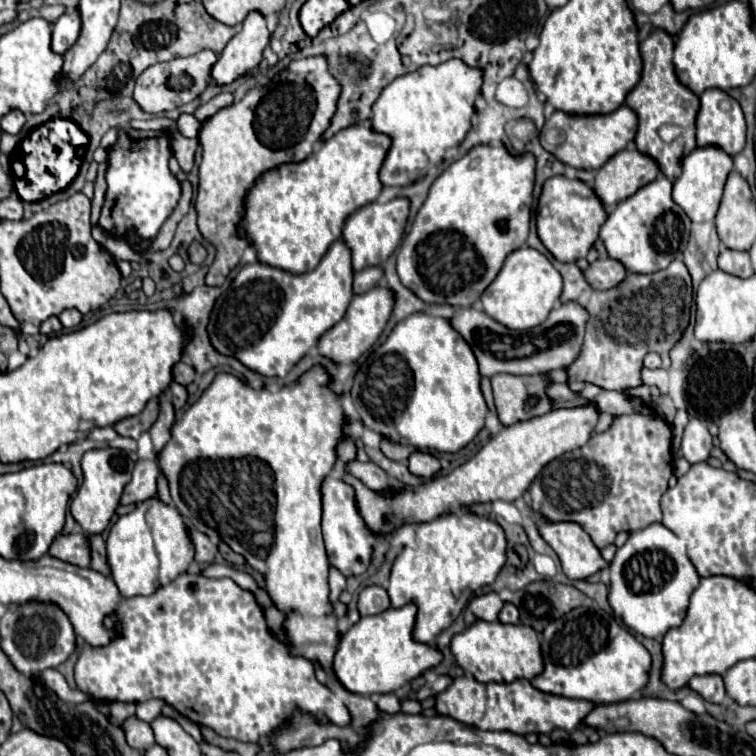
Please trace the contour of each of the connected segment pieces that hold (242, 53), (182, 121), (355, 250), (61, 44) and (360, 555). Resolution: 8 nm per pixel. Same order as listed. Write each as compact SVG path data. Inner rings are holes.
M257 10L249 12L243 20L241 30L229 40L219 60L213 66L213 80L217 84L231 84L251 68L259 66L263 58L263 50L269 44L271 32L267 30L267 22L263 14Z
M181 114L177 120L177 130L187 138L197 138L199 128L201 128L201 122L191 114Z
M395 198L387 204L371 202L371 204L359 208L357 212L353 212L345 220L343 242L351 250L351 264L353 264L355 272L369 268L369 266L381 266L393 254L393 250L399 246L399 242L403 238L407 214L409 214L409 200Z
M65 12L55 24L53 24L53 40L51 40L51 48L57 54L65 54L75 40L79 38L81 32L81 14L75 12Z
M327 476L321 484L321 504L323 504L323 540L331 566L339 568L345 576L359 576L367 570L371 560L371 550L375 536L369 536L357 506L353 504L353 488L343 480Z

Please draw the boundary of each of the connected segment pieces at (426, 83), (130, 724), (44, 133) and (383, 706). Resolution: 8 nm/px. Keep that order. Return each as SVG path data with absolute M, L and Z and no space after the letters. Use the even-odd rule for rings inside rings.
M453 58L439 66L425 66L393 80L373 104L371 124L375 132L391 138L385 162L379 172L383 186L407 186L425 176L425 172L441 162L447 148L459 146L475 114L473 102L481 90L481 70Z
M131 716L131 718L125 720L123 728L125 728L125 734L127 734L127 740L129 740L131 748L137 748L139 752L145 752L147 748L151 748L155 744L153 728L147 722L141 722L139 718Z
M53 118L41 124L39 128L35 128L33 132L29 132L19 144L23 152L25 176L15 180L15 190L21 196L21 200L37 202L37 200L43 200L45 196L51 196L67 188L79 172L81 158L85 154L87 144L89 144L89 138L85 136L85 132L81 132L81 128L75 122L65 118Z
M377 694L373 700L383 714L397 714L401 710L401 702L395 694Z

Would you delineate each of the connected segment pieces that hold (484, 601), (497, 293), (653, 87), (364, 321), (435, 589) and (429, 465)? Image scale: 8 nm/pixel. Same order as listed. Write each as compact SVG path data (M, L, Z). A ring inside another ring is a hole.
M489 592L489 594L483 594L483 596L473 598L473 600L467 604L463 616L465 616L465 622L467 622L467 624L473 624L475 620L493 622L493 620L497 620L501 608L503 608L501 598L499 598L495 592Z
M521 246L517 252L511 252L507 256L507 260L505 260L501 272L497 274L497 278L493 280L493 284L489 284L489 288L481 294L481 302L483 302L483 310L499 324L503 324L511 330L531 330L547 320L547 314L559 302L559 296L561 296L561 274L553 268L553 264L549 264L549 260L541 252L537 252L535 248L529 248L529 246Z
M653 30L639 46L641 58L643 58L643 72L639 84L627 94L625 106L629 106L637 114L637 136L635 146L645 156L653 158L661 170L663 176L669 180L675 180L681 176L681 160L697 146L695 144L695 116L699 108L699 96L693 94L689 88L685 88L673 68L673 38L667 32ZM663 124L677 124L681 126L681 136L675 138L673 144L665 144L657 130Z
M373 288L361 296L353 296L345 316L319 338L319 342L317 342L319 354L323 358L335 362L337 366L355 362L363 352L367 352L379 340L379 336L391 316L393 302L395 300L393 300L393 294L389 288Z
M461 512L461 514L447 514L439 516L433 522L421 524L415 532L415 546L413 548L403 548L403 552L393 560L391 566L391 576L389 576L389 588L387 594L391 598L393 608L401 608L409 602L413 602L419 608L415 628L413 628L413 638L423 644L433 644L439 632L443 632L465 608L467 600L473 594L473 586L485 586L491 584L499 570L505 564L505 532L503 528L491 520L491 518L479 518L471 512Z
M413 452L409 456L409 470L411 474L415 476L421 476L421 478L433 478L433 474L439 472L439 460L435 456L431 456L429 452Z

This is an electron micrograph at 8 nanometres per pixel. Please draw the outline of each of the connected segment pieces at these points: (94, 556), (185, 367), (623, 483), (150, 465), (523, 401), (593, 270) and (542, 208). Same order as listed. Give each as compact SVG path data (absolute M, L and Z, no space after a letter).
M89 534L87 536L89 546L91 546L91 568L109 576L109 568L105 568L105 542L99 534Z
M177 362L177 364L173 366L173 380L179 382L181 386L191 384L193 378L195 378L195 370L193 370L193 366L189 366L189 364L185 364L185 362Z
M637 412L615 416L613 426L577 454L573 462L569 462L569 454L555 458L533 480L529 492L535 512L553 522L577 522L599 550L613 544L621 530L635 532L661 520L659 500L673 474L671 426L665 420Z
M139 460L133 470L133 480L123 490L121 504L139 504L147 498L153 498L157 494L157 476L159 468L155 460Z
M497 374L491 378L491 384L497 416L503 426L511 426L521 420L531 420L551 410L551 400L545 396L545 388L549 382L543 374Z
M599 258L593 264L589 264L587 270L583 270L587 284L595 290L609 290L617 286L625 278L625 274L625 266L611 258Z
M553 176L553 180L545 180L539 206L537 206L537 234L545 248L561 262L575 262L577 258L585 258L589 248L599 236L599 228L607 218L603 202L597 194L585 186L581 180L567 180L565 176Z

